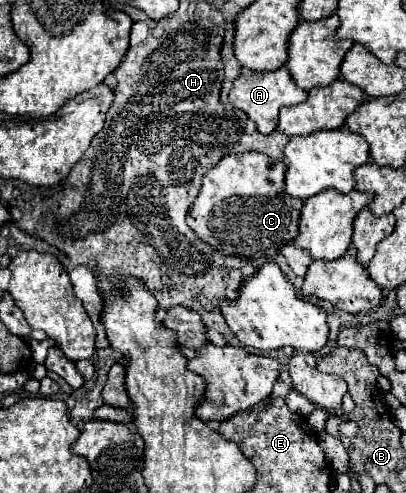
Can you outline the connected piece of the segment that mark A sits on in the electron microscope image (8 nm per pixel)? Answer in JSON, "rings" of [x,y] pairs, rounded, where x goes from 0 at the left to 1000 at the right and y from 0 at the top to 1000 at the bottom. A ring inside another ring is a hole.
{"rings":[[[690,136],[680,144],[650,144],[650,148],[596,140],[596,148],[586,152],[586,160],[576,164],[576,172],[567,181],[562,201],[567,201],[567,209],[576,217],[596,221],[611,233],[611,241],[621,241],[631,249],[631,262],[645,274],[660,274],[685,254],[685,225],[690,225],[690,217],[744,209],[754,201],[754,185],[744,185],[739,176],[724,172],[724,164],[719,164],[719,156],[714,156],[704,136]]]}

